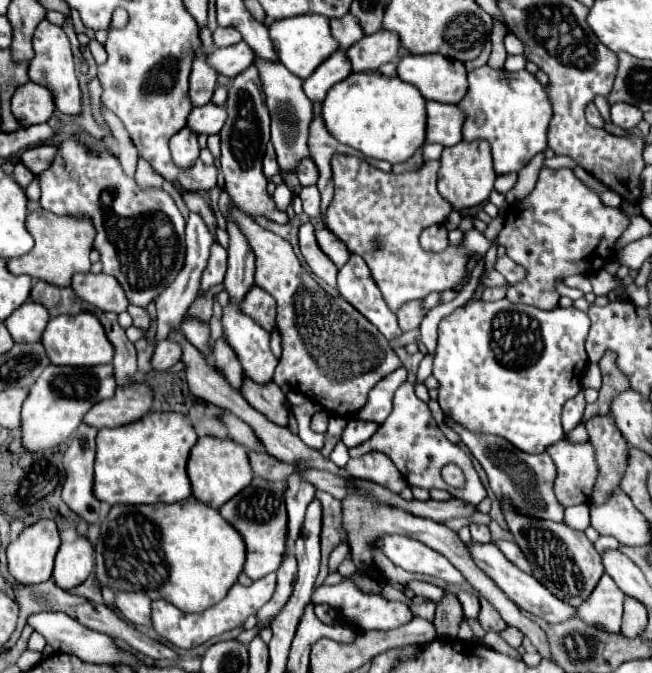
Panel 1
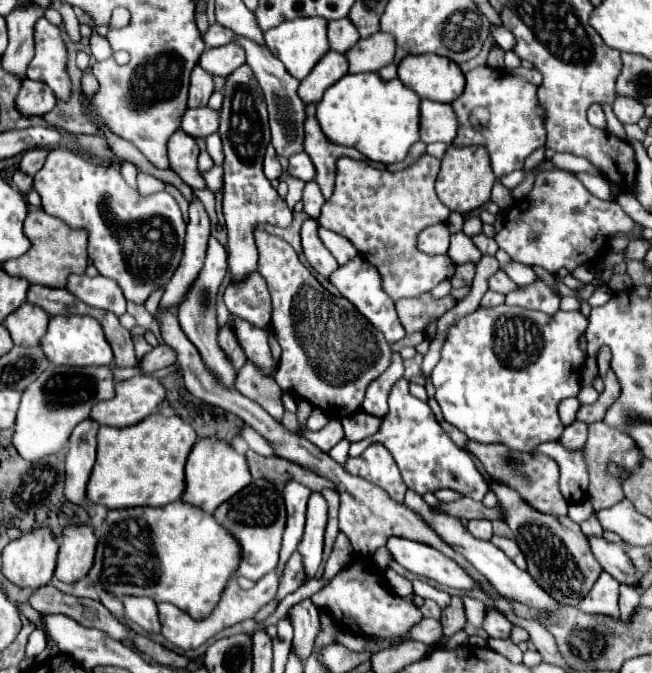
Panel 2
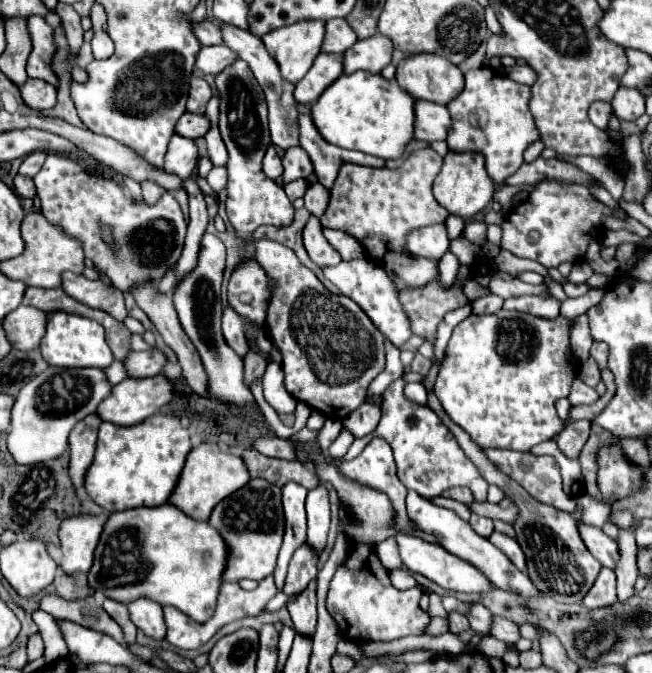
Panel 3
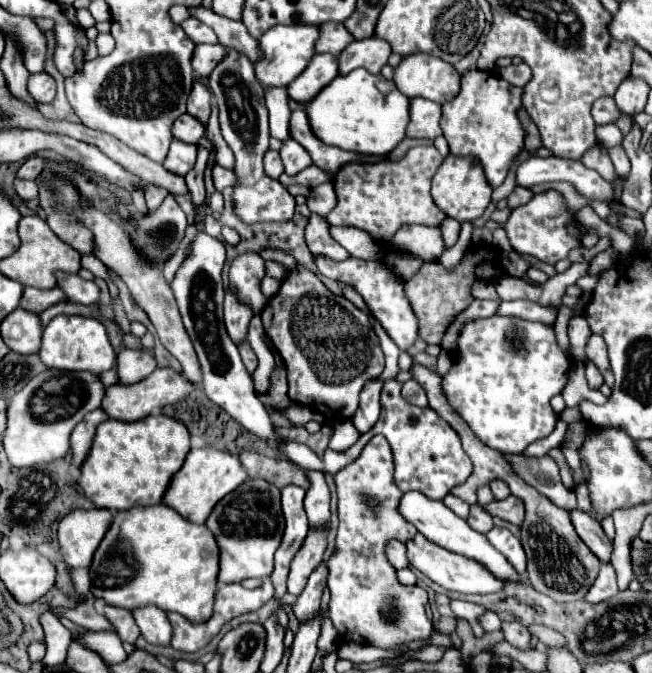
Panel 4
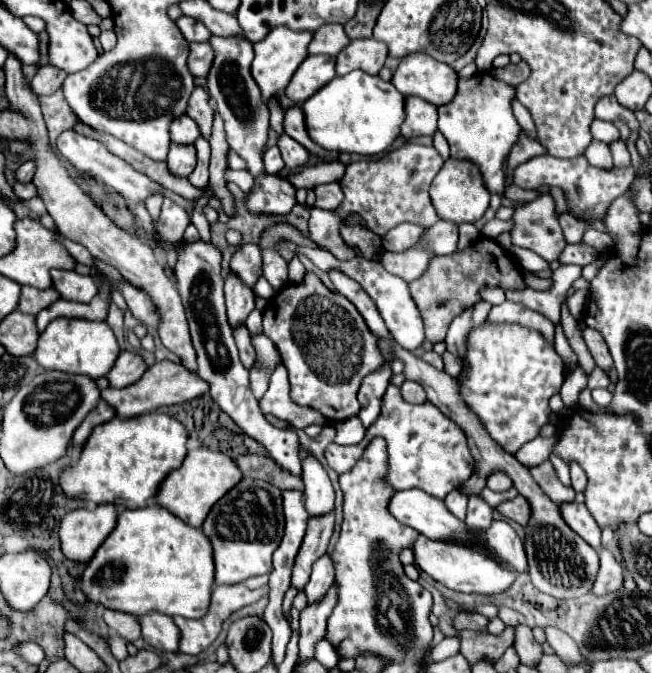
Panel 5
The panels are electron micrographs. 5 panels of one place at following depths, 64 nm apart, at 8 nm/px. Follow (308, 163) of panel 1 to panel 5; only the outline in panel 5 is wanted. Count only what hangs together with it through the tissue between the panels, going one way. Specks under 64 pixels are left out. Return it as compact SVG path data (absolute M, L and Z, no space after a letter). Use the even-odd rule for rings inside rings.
M282 134L278 136L278 148L282 152L282 158L288 166L296 166L296 164L304 164L304 160L308 160L308 150L304 146L300 146L296 140L292 140L290 136Z

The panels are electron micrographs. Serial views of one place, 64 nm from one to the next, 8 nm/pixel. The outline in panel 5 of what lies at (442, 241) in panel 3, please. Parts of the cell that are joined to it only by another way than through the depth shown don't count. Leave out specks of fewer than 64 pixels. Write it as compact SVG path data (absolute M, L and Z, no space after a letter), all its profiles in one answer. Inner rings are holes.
M400 224L400 226L392 228L392 232L388 232L382 238L382 246L384 246L384 250L404 250L404 248L410 248L412 244L418 242L422 232L424 232L424 228L420 228L420 226Z

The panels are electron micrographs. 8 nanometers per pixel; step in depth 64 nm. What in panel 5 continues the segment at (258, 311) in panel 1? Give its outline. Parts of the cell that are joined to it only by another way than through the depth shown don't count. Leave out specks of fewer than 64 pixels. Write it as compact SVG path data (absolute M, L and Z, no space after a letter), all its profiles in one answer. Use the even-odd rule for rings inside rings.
M242 244L230 262L230 268L248 284L252 286L262 276L262 252L256 244Z

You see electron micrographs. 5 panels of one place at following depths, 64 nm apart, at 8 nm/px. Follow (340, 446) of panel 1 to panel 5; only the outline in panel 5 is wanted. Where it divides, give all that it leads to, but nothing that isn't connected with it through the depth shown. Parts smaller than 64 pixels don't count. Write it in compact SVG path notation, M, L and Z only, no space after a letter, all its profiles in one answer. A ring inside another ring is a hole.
M352 416L350 420L344 420L344 422L336 424L336 440L334 442L350 446L350 444L360 442L364 436L366 436L364 424L360 422L358 416Z

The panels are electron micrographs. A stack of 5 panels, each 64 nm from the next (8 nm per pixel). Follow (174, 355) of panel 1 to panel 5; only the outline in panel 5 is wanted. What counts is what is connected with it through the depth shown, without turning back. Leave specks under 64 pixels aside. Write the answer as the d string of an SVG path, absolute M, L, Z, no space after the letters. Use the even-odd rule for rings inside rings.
M120 352L118 360L114 362L112 370L106 374L108 382L110 382L110 388L124 388L124 386L130 386L134 384L146 370L146 364L144 360L136 354L136 352Z

